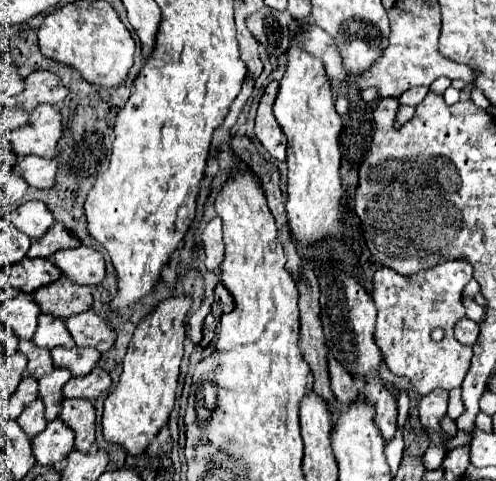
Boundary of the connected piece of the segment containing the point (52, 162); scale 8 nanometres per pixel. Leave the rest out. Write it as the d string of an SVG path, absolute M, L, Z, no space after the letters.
M38 155L24 157L16 167L14 173L24 177L30 187L34 189L50 189L54 185L58 163L56 159L44 159Z

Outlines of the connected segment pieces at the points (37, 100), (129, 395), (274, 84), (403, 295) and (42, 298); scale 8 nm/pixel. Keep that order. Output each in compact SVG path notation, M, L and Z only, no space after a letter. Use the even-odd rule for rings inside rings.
M34 71L26 77L26 89L16 95L10 97L6 101L8 107L22 107L24 111L34 111L34 107L42 105L42 103L50 103L50 105L58 105L60 101L64 101L64 97L68 95L62 79L50 71Z
M188 295L170 297L160 301L152 313L140 319L124 357L120 381L104 401L104 437L106 441L120 443L128 455L144 453L162 425L168 423L180 377L180 361L186 339L186 313L190 311L190 303L192 299Z
M270 81L260 99L254 133L272 157L276 157L278 161L284 161L286 159L286 135L280 131L280 125L272 113L276 95L278 95L278 81Z
M446 261L438 263L434 267L428 267L424 271L418 271L414 275L400 275L390 267L380 267L374 273L372 281L372 299L378 309L376 317L376 329L374 329L374 343L378 343L386 367L394 375L408 377L416 391L420 395L428 395L434 389L454 389L462 385L462 379L470 367L472 359L472 349L464 347L462 343L456 341L454 337L454 325L464 317L464 305L462 305L462 289L464 285L472 279L472 267L466 261ZM440 327L444 329L444 339L434 341L430 333Z
M60 277L56 283L50 283L34 291L34 301L40 305L42 313L68 319L92 307L94 291L96 291L94 285L78 285L70 283L70 279L66 277Z

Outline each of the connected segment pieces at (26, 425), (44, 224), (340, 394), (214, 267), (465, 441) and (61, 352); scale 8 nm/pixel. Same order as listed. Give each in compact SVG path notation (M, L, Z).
M40 399L30 403L30 407L26 407L26 411L22 411L22 415L18 417L18 423L28 437L36 437L46 427L44 403Z
M42 201L22 203L18 209L14 209L8 215L8 219L14 223L16 229L26 233L32 241L40 239L50 229L50 225L54 223L52 213L48 211L48 207Z
M328 357L328 375L330 375L330 387L332 387L332 393L336 397L338 403L346 405L350 403L352 399L356 399L358 395L358 389L350 377L350 373L332 357Z
M214 217L204 233L202 233L202 249L204 249L204 255L206 255L206 269L212 271L212 273L218 273L218 267L222 263L222 219L220 217Z
M458 430L457 435L447 442L446 450L447 452L449 452L455 449L456 447L469 445L470 440L471 440L470 434Z
M56 347L52 349L52 359L56 367L64 367L70 369L74 377L84 377L88 375L98 359L100 359L100 351L94 351L90 347L72 347L72 349L64 349L64 347Z

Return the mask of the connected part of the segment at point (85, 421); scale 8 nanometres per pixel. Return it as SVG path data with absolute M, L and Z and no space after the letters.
M64 399L60 419L76 433L74 447L80 451L90 451L94 445L96 415L88 399Z

